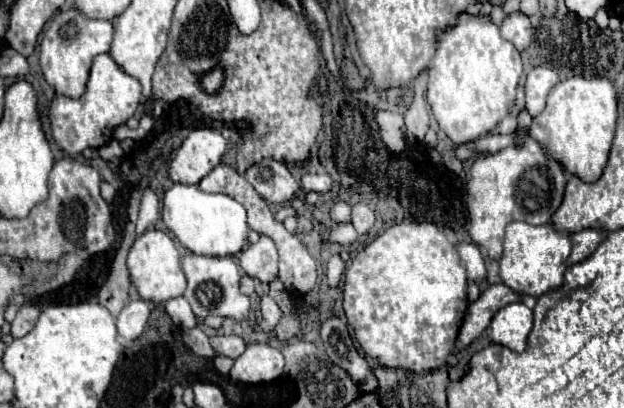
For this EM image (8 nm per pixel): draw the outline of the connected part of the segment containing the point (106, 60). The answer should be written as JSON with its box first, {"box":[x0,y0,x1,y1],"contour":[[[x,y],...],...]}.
{"box":[50,52,142,156],"contour":[[[108,52],[98,54],[94,58],[90,80],[82,98],[74,100],[66,96],[54,96],[50,104],[52,136],[58,142],[58,146],[70,156],[80,154],[86,148],[100,148],[104,142],[110,140],[112,128],[124,124],[136,112],[140,104],[140,96],[142,94],[140,94],[138,78],[126,74]]]}

